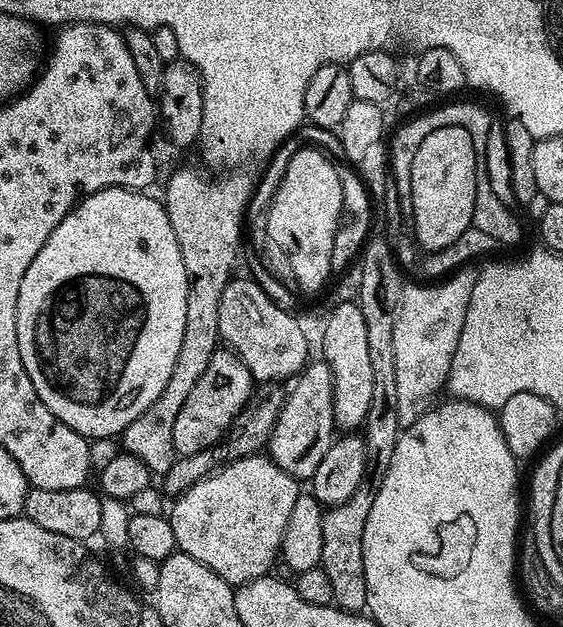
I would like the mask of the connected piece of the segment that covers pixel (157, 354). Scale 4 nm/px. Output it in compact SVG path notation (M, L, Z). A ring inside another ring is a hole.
M107 187L81 199L71 213L57 225L54 233L50 233L38 257L30 261L30 269L26 269L26 277L22 277L22 285L18 289L18 353L46 409L50 409L50 413L54 413L58 421L62 421L89 441L108 439L111 435L123 436L126 425L130 425L134 417L146 413L146 409L150 409L150 405L158 401L162 389L166 389L166 381L170 381L170 373L174 373L174 361L178 361L178 348L182 345L182 329L186 329L187 292L188 278L186 265L182 265L182 249L178 245L178 237L174 237L170 217L159 198L151 199L148 193L131 187Z

